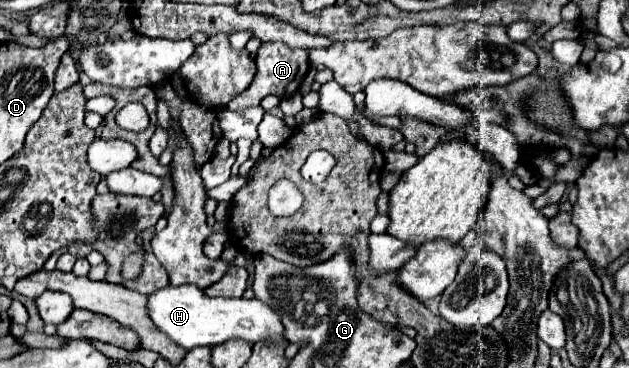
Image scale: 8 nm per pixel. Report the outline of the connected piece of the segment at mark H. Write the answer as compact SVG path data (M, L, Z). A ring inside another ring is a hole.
M195 284L165 286L147 294L147 310L153 324L175 340L181 348L191 350L195 346L215 346L231 338L259 342L259 340L281 340L283 324L281 318L257 298L207 298Z

